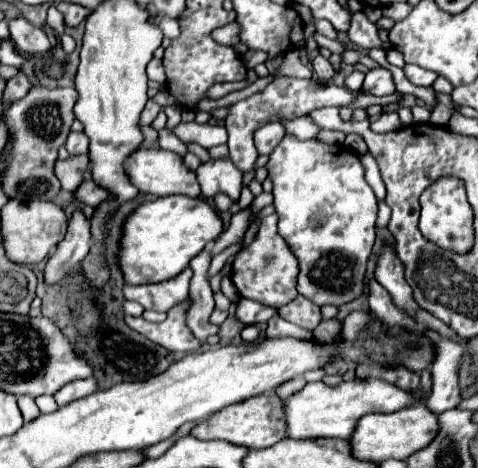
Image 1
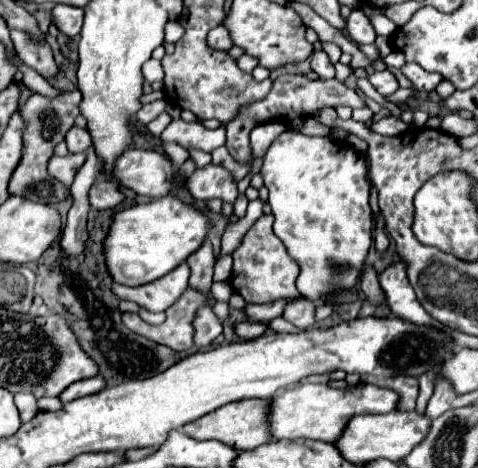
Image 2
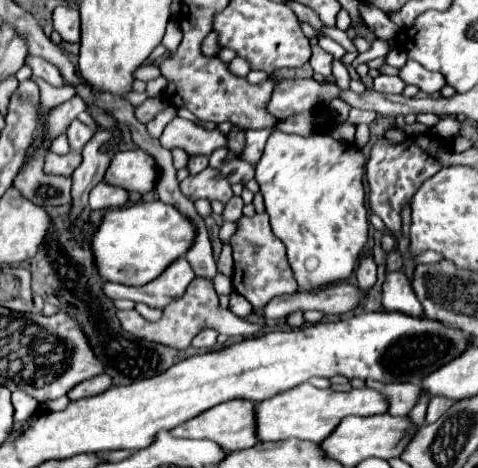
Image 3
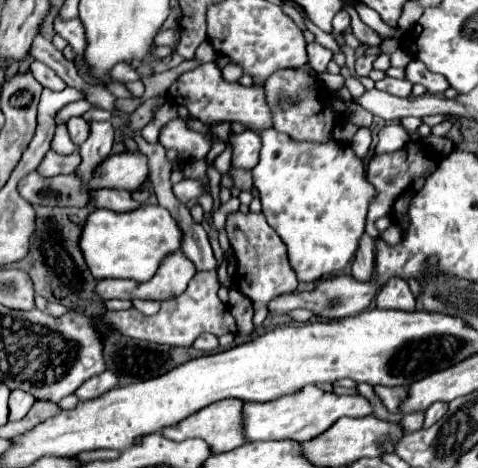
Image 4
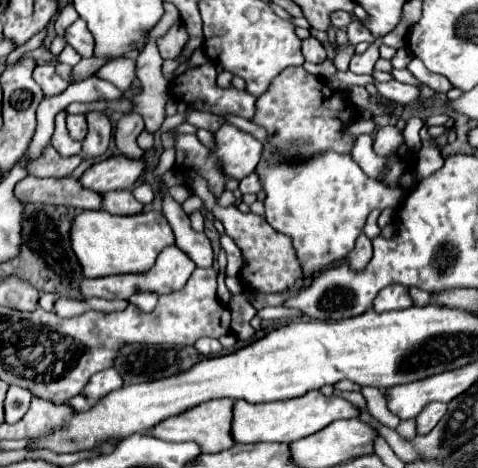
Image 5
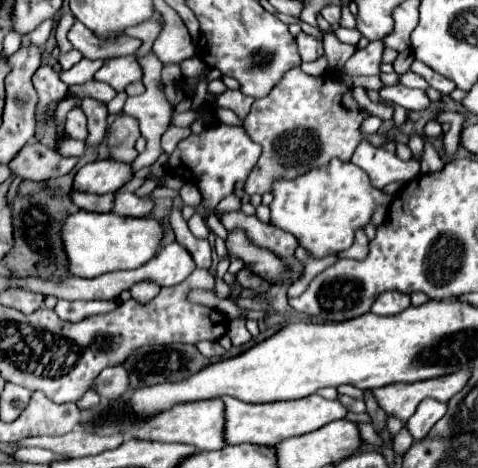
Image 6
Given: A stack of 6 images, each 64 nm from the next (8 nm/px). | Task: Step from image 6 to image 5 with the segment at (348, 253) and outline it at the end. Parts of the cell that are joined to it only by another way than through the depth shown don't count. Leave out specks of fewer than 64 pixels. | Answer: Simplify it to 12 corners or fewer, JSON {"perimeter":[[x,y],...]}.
{"perimeter":[[362,234],[348,254],[352,270],[360,272],[372,258],[372,240]]}

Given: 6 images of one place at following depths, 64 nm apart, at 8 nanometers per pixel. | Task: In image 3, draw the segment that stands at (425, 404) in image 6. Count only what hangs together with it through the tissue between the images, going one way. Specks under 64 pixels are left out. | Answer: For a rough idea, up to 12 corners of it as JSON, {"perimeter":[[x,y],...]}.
{"perimeter":[[434,396],[428,404],[426,424],[436,422],[456,400]]}

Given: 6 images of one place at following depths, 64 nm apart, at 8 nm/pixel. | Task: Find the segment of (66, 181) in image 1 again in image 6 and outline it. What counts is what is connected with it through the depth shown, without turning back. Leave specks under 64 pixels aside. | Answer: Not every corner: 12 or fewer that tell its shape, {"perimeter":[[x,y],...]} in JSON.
{"perimeter":[[32,142],[12,160],[22,180],[64,176],[78,158]]}

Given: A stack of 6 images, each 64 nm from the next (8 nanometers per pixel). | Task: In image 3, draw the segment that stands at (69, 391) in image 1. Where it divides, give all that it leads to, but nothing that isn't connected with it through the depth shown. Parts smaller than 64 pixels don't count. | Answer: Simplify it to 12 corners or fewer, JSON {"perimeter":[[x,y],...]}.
{"perimeter":[[104,374],[76,384],[70,400],[96,396],[112,386]]}

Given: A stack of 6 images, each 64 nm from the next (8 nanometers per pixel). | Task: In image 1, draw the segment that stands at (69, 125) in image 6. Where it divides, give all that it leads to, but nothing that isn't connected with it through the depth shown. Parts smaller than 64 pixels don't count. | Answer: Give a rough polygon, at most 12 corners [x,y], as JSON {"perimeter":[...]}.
{"perimeter":[[70,132],[66,150],[70,156],[88,154],[84,132]]}

